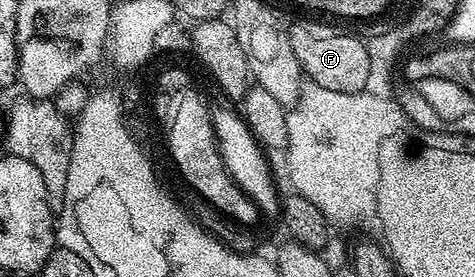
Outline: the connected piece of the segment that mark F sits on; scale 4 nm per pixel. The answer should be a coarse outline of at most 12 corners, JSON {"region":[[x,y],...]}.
{"region":[[321,20],[288,25],[302,73],[323,90],[365,91],[366,41]]}

